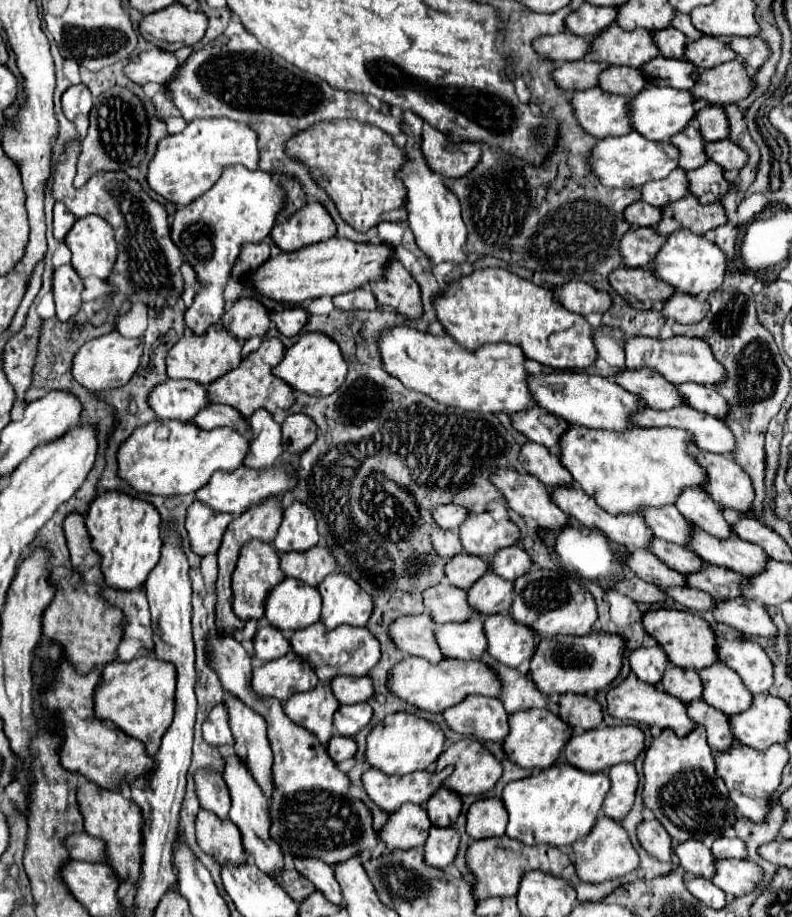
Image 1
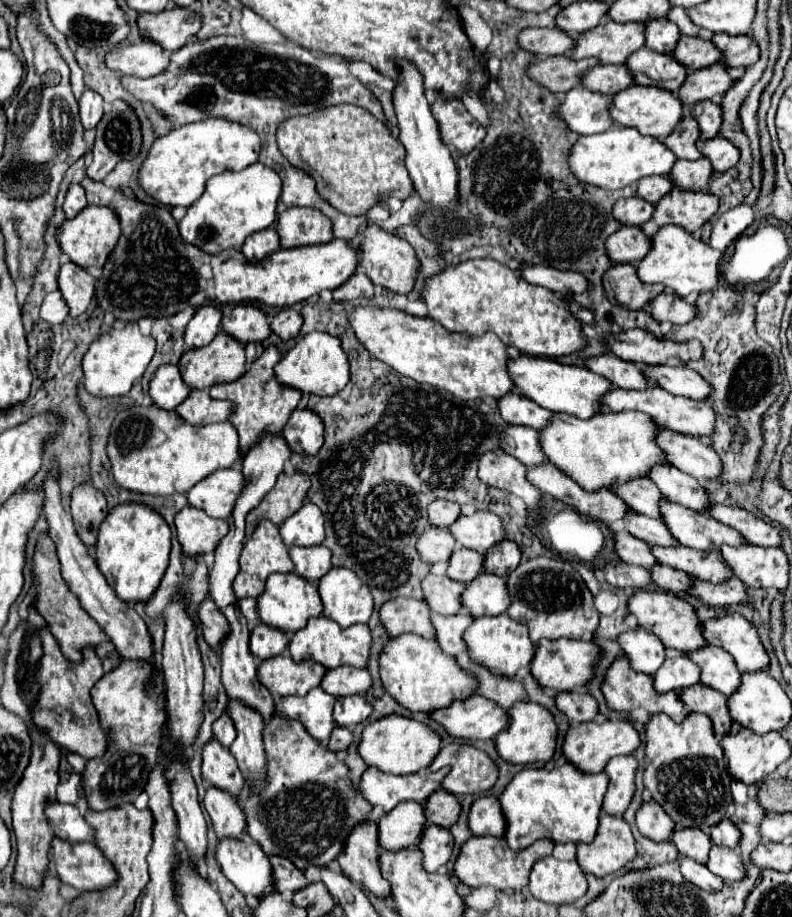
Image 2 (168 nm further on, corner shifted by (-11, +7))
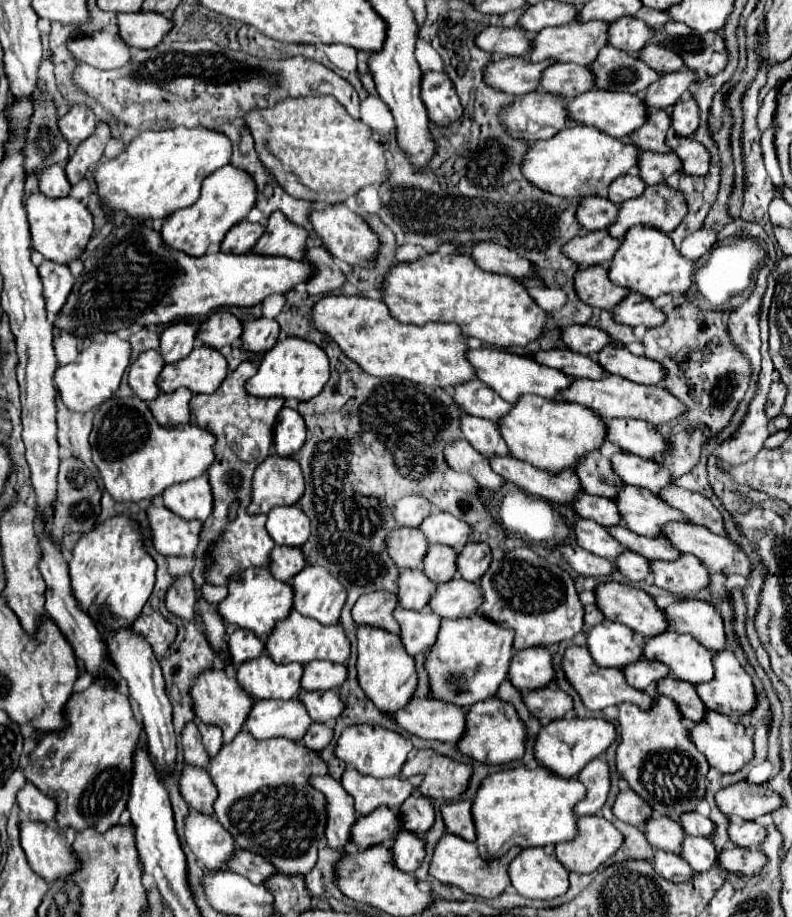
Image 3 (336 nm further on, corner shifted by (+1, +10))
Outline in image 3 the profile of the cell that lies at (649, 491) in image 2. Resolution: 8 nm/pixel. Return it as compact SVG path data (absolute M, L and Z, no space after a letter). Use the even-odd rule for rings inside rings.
M591 451L579 467L575 467L579 481L583 483L583 491L591 495L603 495L607 499L615 499L617 491L623 487L623 481L613 473L611 463L601 451Z

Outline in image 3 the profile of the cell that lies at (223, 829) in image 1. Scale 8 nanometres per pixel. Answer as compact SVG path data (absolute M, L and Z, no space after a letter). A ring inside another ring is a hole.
M185 765L179 777L179 791L185 803L199 813L213 815L213 803L217 799L217 787L213 785L207 769Z

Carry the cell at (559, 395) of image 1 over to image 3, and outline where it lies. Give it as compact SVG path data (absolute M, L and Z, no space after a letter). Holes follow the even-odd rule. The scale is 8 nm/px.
M479 347L479 349L467 349L467 361L475 369L475 377L483 381L487 387L491 387L501 399L515 403L519 395L533 393L545 399L557 399L559 391L571 385L571 377L567 377L561 371L555 371L551 367L535 363L531 357L521 357L515 353L507 353L493 347Z

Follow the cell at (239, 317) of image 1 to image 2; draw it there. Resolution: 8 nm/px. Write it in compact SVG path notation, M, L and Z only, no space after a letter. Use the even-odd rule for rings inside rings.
M253 302L235 304L233 310L223 316L221 328L243 344L261 342L271 334L267 314Z

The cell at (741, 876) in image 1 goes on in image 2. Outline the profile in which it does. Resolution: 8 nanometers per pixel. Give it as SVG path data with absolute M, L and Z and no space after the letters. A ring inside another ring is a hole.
M713 846L709 852L709 862L707 868L723 878L725 884L737 882L739 878L745 878L745 864L739 856L739 852L723 846Z

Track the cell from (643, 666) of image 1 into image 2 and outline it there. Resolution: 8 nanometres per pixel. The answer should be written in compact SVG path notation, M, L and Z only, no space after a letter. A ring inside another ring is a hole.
M643 628L621 634L617 642L621 644L625 656L629 658L633 670L653 676L665 660L663 642L659 642L659 638L655 638L655 634L643 630Z

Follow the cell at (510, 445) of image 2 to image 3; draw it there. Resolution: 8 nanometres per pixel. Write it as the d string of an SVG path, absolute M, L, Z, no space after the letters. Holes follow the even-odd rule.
M463 413L461 421L461 431L463 437L485 457L487 455L509 455L507 445L503 443L503 439L499 437L499 429L495 425L495 421L489 419L481 419L481 417L473 417Z

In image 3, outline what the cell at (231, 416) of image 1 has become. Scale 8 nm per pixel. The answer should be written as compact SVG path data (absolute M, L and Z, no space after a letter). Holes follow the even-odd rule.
M177 389L173 393L159 393L157 399L149 403L151 413L159 425L183 425L189 423L189 389Z

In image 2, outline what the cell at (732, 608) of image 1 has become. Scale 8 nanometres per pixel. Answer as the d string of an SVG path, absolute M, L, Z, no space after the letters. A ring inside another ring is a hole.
M735 576L723 584L709 584L709 582L697 580L695 586L689 590L689 594L699 596L701 602L711 608L715 608L715 606L727 608L727 606L735 606L735 604L745 604L749 598L747 588Z

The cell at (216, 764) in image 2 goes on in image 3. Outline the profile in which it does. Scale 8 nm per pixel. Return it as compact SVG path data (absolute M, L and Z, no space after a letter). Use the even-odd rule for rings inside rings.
M189 721L181 731L181 749L183 749L183 757L187 763L197 765L197 767L209 765L209 757L203 749L201 739L199 739L199 729L193 721Z

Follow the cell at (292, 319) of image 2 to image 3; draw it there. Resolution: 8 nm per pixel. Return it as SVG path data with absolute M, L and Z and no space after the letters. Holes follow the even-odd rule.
M255 319L243 323L241 335L241 351L247 353L265 353L269 351L279 339L279 325L275 319Z

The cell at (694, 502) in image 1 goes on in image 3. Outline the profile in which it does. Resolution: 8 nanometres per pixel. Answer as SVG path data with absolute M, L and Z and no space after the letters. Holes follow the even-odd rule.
M617 451L611 455L611 467L627 485L649 489L651 493L659 493L665 485L669 485L669 471L661 463L653 459L643 459L637 455L629 455L625 451Z

